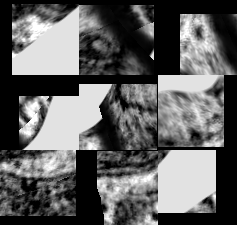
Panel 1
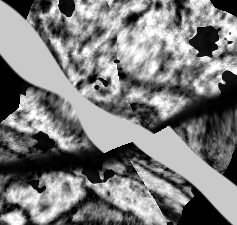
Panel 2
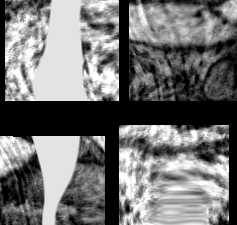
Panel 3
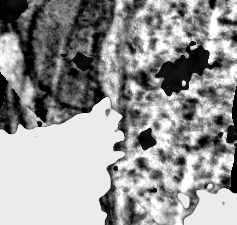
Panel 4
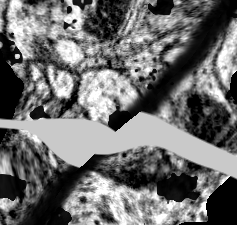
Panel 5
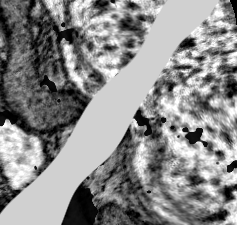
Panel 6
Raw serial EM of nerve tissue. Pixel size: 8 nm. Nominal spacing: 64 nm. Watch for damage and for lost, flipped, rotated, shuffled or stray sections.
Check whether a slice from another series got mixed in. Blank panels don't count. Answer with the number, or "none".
5

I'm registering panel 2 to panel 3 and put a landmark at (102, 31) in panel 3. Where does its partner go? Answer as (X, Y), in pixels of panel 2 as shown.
(85, 66)

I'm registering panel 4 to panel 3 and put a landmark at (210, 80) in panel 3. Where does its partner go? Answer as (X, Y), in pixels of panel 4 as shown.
(78, 108)

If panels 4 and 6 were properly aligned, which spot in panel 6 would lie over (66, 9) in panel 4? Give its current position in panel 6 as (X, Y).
(27, 58)

